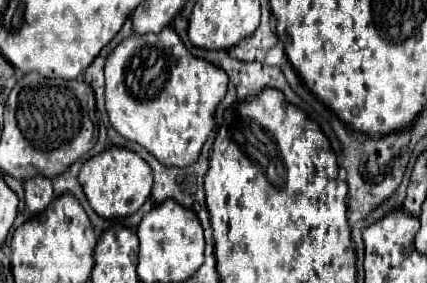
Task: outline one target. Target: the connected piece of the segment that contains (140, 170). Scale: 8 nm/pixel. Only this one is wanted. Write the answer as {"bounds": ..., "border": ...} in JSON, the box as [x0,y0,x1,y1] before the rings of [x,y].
{"bounds":[79,146,151,218],"border":[[[111,146],[105,152],[89,158],[79,172],[79,184],[91,204],[91,208],[101,216],[101,218],[123,218],[135,214],[141,204],[149,198],[151,194],[151,168],[141,160],[139,154],[127,150],[127,148],[117,148]]]}

